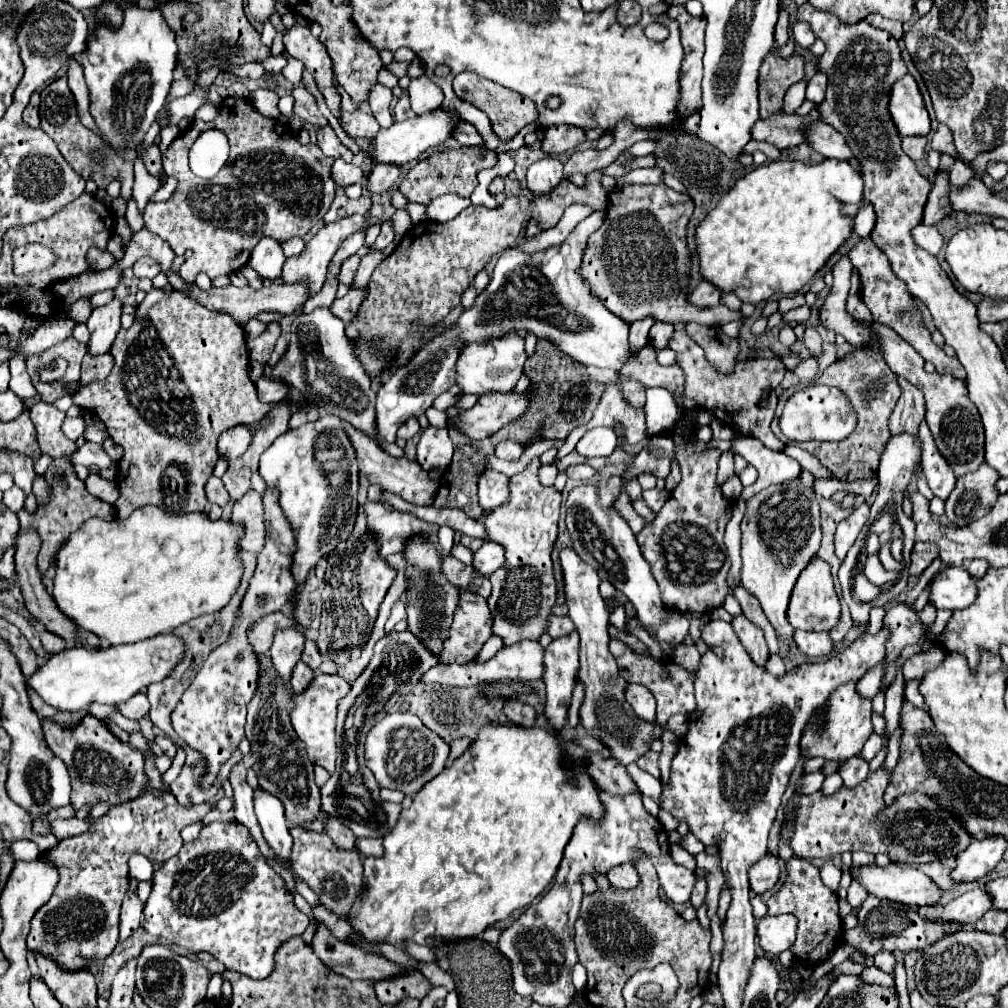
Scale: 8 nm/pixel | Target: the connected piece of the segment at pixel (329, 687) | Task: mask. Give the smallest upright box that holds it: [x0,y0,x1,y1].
[290,674,350,774]

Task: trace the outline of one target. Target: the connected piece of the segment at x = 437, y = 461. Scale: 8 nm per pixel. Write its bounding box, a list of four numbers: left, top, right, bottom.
[418,426,454,470]

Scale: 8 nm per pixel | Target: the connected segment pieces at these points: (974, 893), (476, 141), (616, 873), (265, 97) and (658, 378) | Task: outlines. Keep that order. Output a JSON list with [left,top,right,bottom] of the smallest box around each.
[[938,888,992,924],[452,120,482,146],[608,864,638,888],[250,90,282,120],[620,346,684,394]]

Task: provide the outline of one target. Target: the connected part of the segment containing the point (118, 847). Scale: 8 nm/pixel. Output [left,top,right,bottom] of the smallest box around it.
[28,790,234,972]

